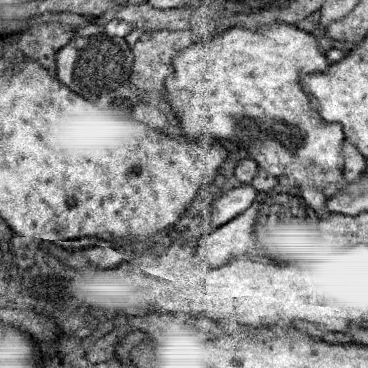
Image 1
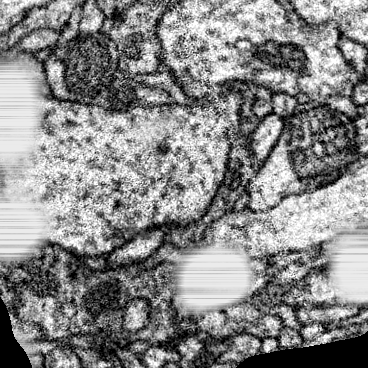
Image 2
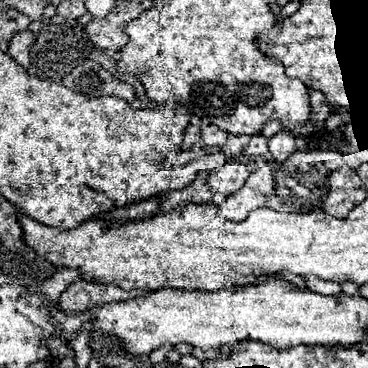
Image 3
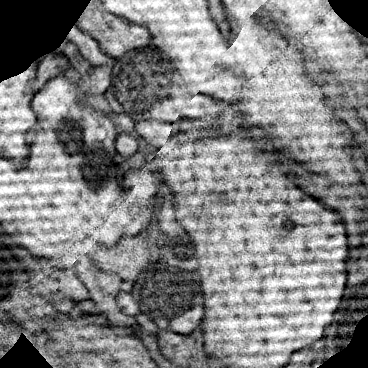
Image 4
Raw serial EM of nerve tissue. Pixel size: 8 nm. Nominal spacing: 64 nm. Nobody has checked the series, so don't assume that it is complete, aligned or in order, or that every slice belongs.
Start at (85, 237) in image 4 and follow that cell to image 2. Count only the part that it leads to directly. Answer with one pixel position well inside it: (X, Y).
(230, 25)

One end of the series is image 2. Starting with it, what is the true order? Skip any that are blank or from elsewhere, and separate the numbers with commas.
2, 1, 4, 3

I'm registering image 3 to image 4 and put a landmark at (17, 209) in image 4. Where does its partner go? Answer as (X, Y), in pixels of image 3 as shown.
(222, 9)

